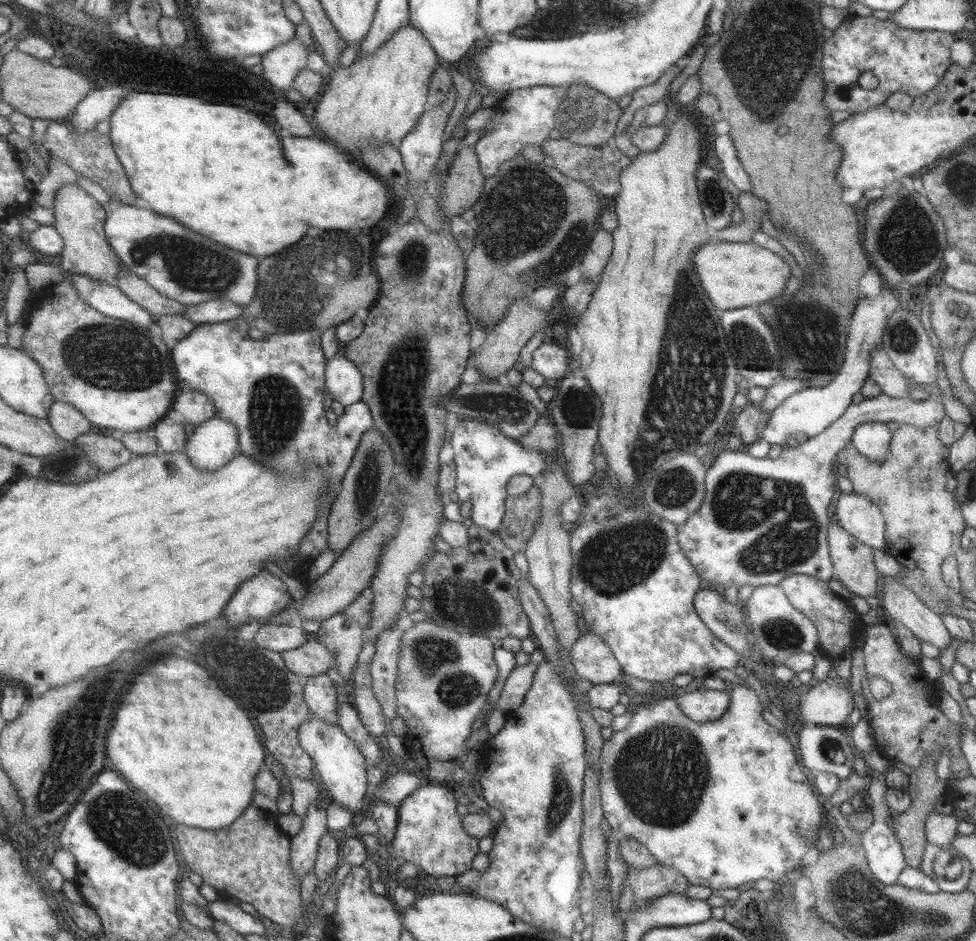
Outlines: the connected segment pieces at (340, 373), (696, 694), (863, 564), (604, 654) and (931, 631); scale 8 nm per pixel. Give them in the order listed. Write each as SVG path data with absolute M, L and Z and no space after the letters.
M339 352L325 363L324 388L333 401L346 408L362 397L362 376L355 363Z
M699 687L694 692L689 693L681 690L679 694L681 696L675 698L679 711L687 719L699 724L719 719L729 706L729 688L719 692L719 690Z
M833 518L828 522L826 539L833 578L841 582L851 596L875 596L879 574L873 565L874 548L859 542Z
M585 632L579 635L577 640L570 646L570 665L575 669L575 675L579 679L587 680L591 685L618 683L622 677L619 663L612 655L611 649L598 636Z
M881 574L881 580L883 590L880 612L883 619L893 618L901 621L917 639L929 642L944 651L952 637L939 615L897 579Z

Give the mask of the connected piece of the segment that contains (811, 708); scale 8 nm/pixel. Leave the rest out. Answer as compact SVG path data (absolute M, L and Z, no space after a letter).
M838 676L814 684L809 690L802 690L799 716L803 725L840 727L847 724L847 715L854 708L849 694L849 679Z

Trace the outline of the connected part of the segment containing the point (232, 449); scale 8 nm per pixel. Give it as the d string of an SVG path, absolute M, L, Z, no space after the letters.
M213 417L195 428L186 453L195 467L215 472L238 453L238 429L222 418Z

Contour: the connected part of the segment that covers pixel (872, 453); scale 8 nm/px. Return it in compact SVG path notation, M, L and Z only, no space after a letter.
M862 422L855 427L850 442L871 462L879 462L890 451L892 432L882 422Z

